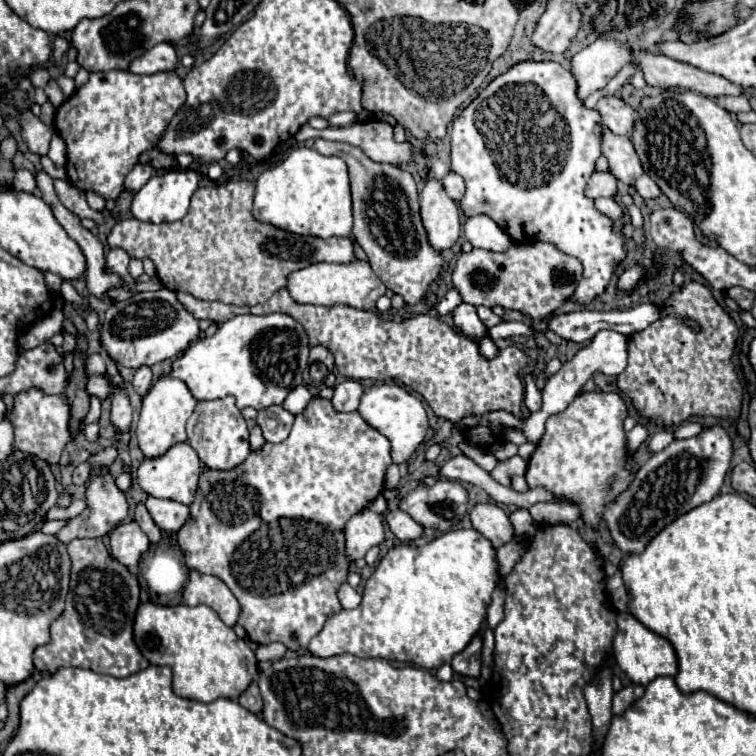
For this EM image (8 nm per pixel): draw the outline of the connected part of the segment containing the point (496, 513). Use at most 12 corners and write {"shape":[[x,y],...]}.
{"shape":[[495,503],[475,505],[473,529],[495,549],[515,537],[509,515]]}

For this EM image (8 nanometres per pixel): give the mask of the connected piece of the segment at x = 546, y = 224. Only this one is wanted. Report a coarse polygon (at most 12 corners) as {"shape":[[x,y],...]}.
{"shape":[[521,61],[453,121],[465,217],[583,263],[623,237],[583,189],[601,115],[557,61]]}

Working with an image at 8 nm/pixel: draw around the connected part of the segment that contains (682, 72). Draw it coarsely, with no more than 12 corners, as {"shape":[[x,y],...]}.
{"shape":[[633,49],[651,87],[691,89],[707,97],[743,89],[661,53]]}

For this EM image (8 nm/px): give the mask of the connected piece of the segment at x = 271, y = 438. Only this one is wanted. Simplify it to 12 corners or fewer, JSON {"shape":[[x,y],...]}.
{"shape":[[275,405],[259,411],[257,423],[269,443],[287,439],[295,417]]}

